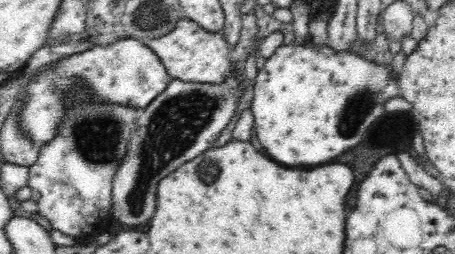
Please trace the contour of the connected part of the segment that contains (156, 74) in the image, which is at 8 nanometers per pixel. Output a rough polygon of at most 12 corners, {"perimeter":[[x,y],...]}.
{"perimeter":[[120,38],[56,62],[24,87],[18,113],[38,147],[76,84],[143,110],[172,80],[143,40]]}

